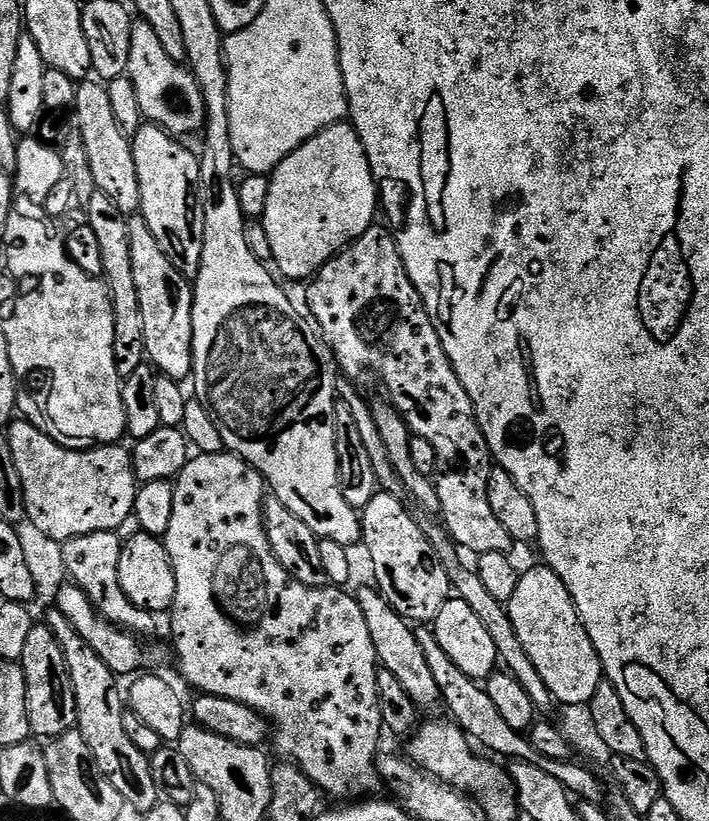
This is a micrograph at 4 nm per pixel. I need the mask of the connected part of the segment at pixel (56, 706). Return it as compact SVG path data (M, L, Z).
M33 623L26 647L22 650L22 658L18 663L24 669L26 678L26 710L32 736L55 738L73 731L78 724L74 686L70 682L62 646L58 644L58 638L49 630L47 623Z

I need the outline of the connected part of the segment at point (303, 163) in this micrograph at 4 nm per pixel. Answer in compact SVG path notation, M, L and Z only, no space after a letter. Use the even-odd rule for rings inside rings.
M351 123L332 124L298 150L294 150L271 173L270 202L262 217L262 227L270 238L272 260L280 267L279 275L288 280L304 280L316 275L329 260L344 251L368 228L373 227L378 212L378 185L360 135Z

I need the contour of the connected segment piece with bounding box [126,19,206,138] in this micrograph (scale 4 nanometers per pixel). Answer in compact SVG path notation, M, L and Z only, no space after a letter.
M137 19L132 26L130 62L126 75L134 82L140 115L145 121L157 124L177 138L188 138L184 136L192 136L195 132L197 135L203 129L206 123L204 99L194 74L185 65L174 62L174 58L162 50L158 34L154 34L148 23L141 19Z

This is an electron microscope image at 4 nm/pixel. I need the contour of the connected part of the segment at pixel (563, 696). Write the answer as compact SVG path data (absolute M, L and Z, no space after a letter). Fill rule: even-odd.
M539 567L521 575L518 590L506 605L508 617L518 634L518 642L522 642L522 650L530 654L530 662L542 674L542 682L546 682L553 701L564 706L591 705L601 680L605 679L604 668L562 578L550 567Z

